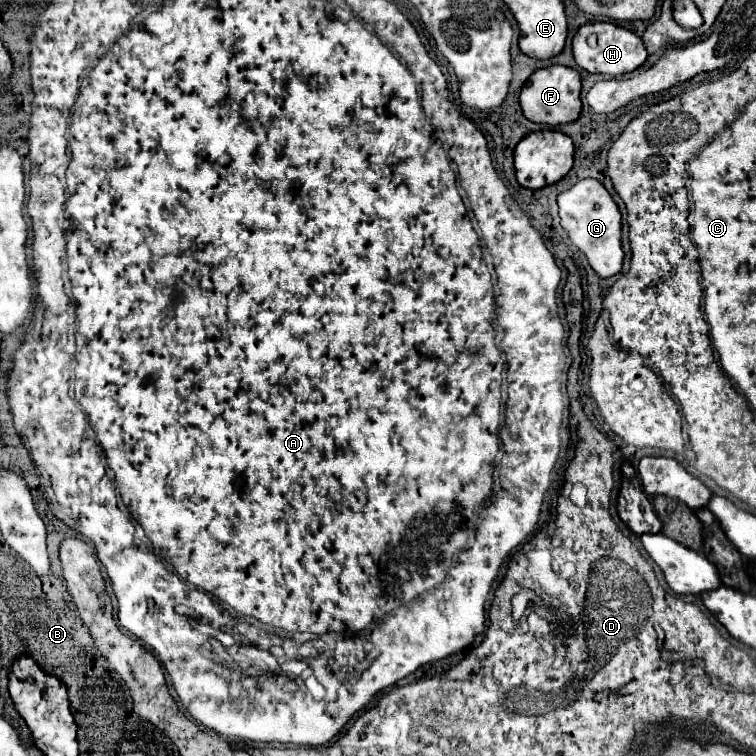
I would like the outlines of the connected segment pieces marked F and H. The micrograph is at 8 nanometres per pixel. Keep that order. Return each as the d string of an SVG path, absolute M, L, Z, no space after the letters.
M550 65L534 71L520 91L520 107L524 117L534 123L546 123L554 127L554 125L576 121L582 109L578 71L564 65Z
M586 23L586 25L582 25L572 41L572 53L574 53L574 61L578 63L578 67L582 67L588 73L600 73L600 75L632 73L648 57L642 39L638 35L634 35L632 31L628 31L620 25L614 25L614 23Z

